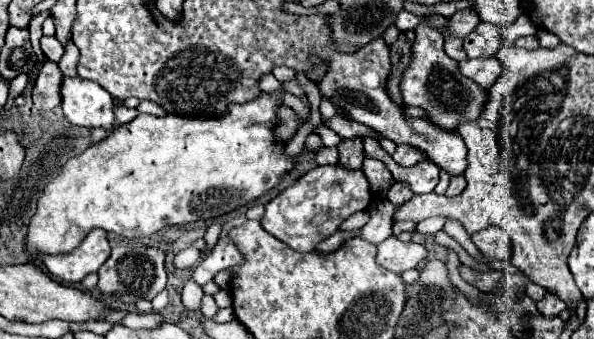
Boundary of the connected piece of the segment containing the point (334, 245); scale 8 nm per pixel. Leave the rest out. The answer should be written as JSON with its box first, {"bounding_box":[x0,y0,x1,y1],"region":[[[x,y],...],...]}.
{"bounding_box":[317,231,359,253],"region":[[[337,231],[329,239],[321,241],[321,245],[317,247],[317,251],[321,251],[321,253],[333,253],[333,251],[337,251],[341,247],[343,241],[347,241],[351,237],[357,237],[357,235],[359,235],[359,231]]]}

